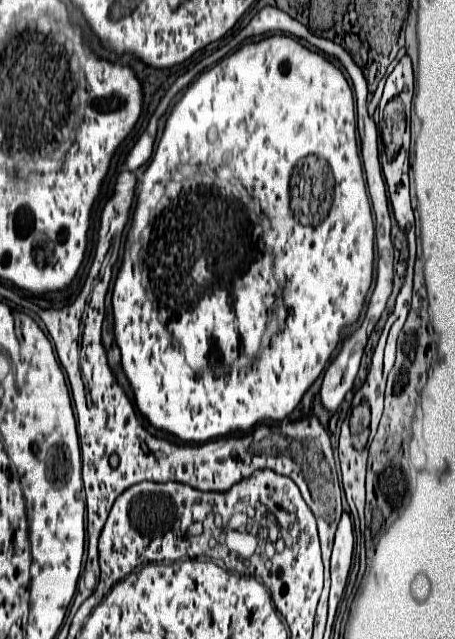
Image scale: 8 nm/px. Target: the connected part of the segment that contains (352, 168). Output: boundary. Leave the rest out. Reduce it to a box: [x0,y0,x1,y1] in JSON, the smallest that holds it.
[112,35,376,443]

